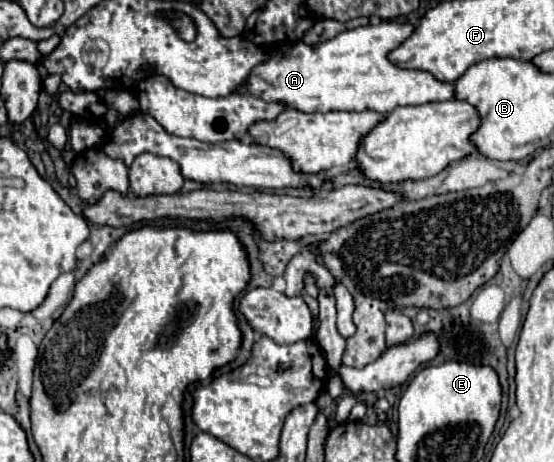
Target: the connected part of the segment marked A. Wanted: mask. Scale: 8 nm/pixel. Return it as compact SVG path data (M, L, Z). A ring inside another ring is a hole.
M380 22L378 26L362 26L354 30L346 30L332 40L326 40L318 46L308 46L304 42L280 44L276 50L270 50L270 60L254 68L246 92L262 100L276 100L286 102L288 106L300 112L362 112L374 110L380 114L390 114L390 110L398 106L420 106L426 102L444 102L454 98L454 84L452 82L438 82L426 70L402 70L388 60L390 50L398 48L412 32L416 30L414 24L398 24L398 22Z

